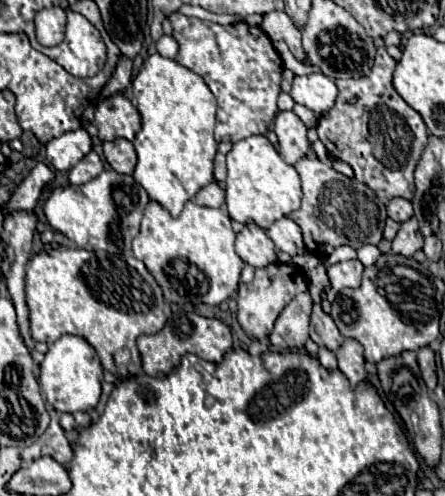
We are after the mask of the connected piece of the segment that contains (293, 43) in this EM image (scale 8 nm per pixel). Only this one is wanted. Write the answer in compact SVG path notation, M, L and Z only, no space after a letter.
M271 11L263 17L261 23L263 31L271 31L271 39L275 41L285 41L289 45L289 51L295 55L297 61L307 63L307 55L303 53L301 47L301 31L291 23L291 19L287 17L285 11Z

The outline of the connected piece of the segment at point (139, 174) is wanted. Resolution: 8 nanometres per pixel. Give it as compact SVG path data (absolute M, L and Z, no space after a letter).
M159 53L151 55L133 79L133 95L143 121L133 141L139 157L133 177L153 201L173 217L179 217L183 205L193 201L199 189L213 181L213 159L217 153L213 127L217 101L199 75Z

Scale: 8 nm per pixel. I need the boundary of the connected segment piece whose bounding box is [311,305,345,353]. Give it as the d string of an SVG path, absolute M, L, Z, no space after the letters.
M313 305L313 313L311 313L311 339L319 347L327 347L333 353L345 341L343 335L339 333L337 325L333 323L333 319L327 313L323 313L323 309L319 305Z

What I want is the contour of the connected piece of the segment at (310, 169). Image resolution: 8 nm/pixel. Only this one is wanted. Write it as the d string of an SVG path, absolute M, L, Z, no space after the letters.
M303 157L297 165L295 165L299 177L301 177L301 187L303 187L303 199L301 199L301 209L297 213L291 215L291 219L301 227L303 231L303 239L305 243L313 241L317 245L349 245L353 249L361 249L363 245L379 245L383 239L383 225L387 219L387 209L385 203L365 185L359 183L351 177L341 175L339 171L335 171L331 165L321 163L315 157Z

